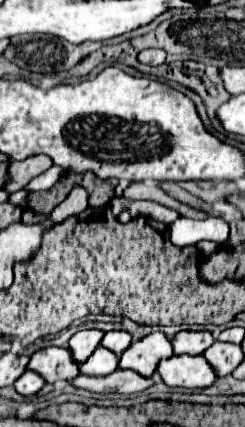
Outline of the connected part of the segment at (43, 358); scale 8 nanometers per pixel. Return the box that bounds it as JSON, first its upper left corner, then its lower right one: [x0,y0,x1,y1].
[27,347,79,383]

